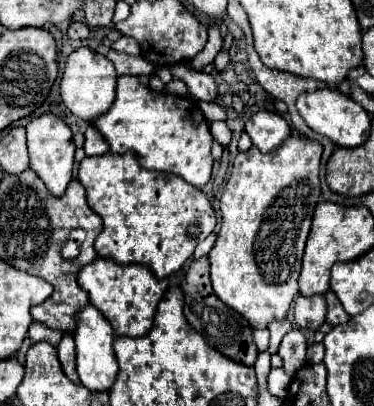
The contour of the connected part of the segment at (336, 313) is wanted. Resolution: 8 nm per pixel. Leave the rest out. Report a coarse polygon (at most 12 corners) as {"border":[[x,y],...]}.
{"border":[[325,292],[327,324],[345,324],[351,316],[343,310],[337,296]]}

